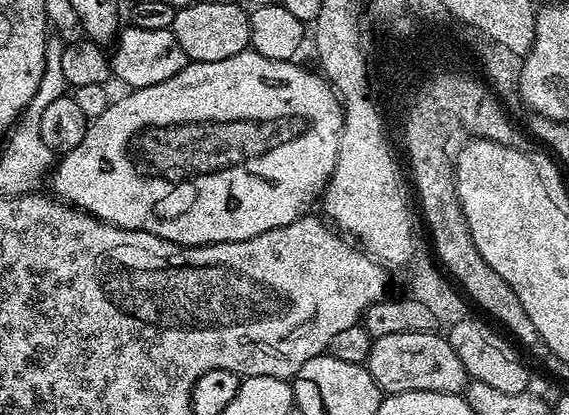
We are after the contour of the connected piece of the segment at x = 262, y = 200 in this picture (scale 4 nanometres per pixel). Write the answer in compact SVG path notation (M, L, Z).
M247 49L236 53L236 57L224 57L224 61L211 63L187 62L176 77L168 77L168 81L160 81L160 85L140 87L127 90L127 95L115 98L100 113L100 117L89 120L84 141L76 145L67 155L57 160L52 171L54 179L53 194L63 203L69 203L80 211L87 211L97 219L103 219L124 229L152 233L156 237L164 237L183 247L203 247L209 243L231 243L232 241L248 241L260 233L268 233L268 229L280 229L292 221L302 218L311 210L310 207L319 202L326 190L332 169L336 165L336 153L340 145L342 132L342 105L334 88L326 82L317 70L309 71L301 67L298 61L285 59L276 61Z

